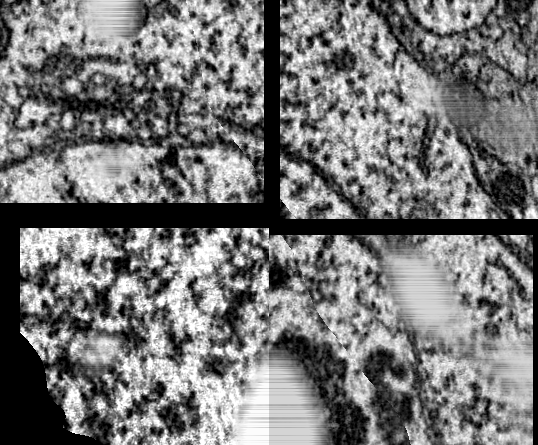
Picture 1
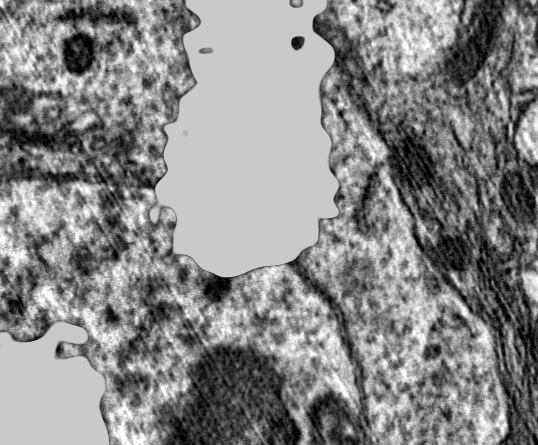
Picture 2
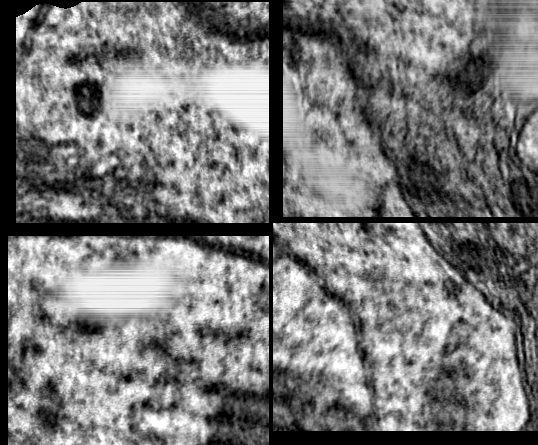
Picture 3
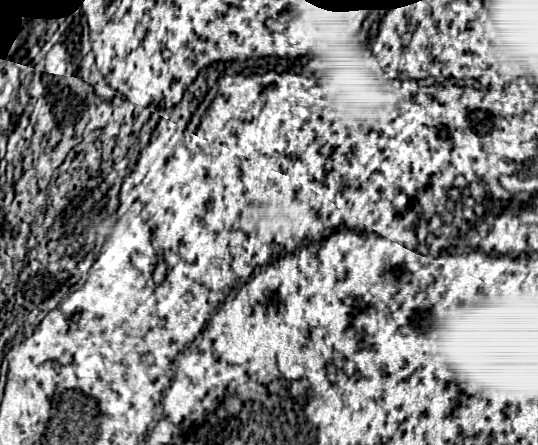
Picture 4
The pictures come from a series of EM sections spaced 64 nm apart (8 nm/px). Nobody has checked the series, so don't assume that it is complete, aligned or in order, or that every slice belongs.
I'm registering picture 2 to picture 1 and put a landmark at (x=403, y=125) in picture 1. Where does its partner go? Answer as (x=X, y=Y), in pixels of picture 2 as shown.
(x=345, y=184)

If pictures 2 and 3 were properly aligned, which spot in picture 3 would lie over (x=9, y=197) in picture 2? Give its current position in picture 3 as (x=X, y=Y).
(x=16, y=252)

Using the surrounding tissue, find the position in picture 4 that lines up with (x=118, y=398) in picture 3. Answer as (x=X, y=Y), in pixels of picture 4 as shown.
(x=395, y=390)

